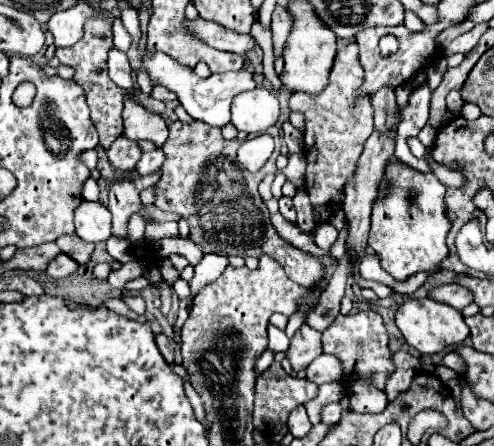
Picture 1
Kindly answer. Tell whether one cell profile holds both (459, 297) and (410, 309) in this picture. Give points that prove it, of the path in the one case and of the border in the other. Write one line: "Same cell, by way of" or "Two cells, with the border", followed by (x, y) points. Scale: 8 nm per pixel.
Two cells, with the border (429, 297), (431, 300), (436, 300), (437, 302), (450, 304), (451, 306), (454, 306), (455, 308), (462, 310)

